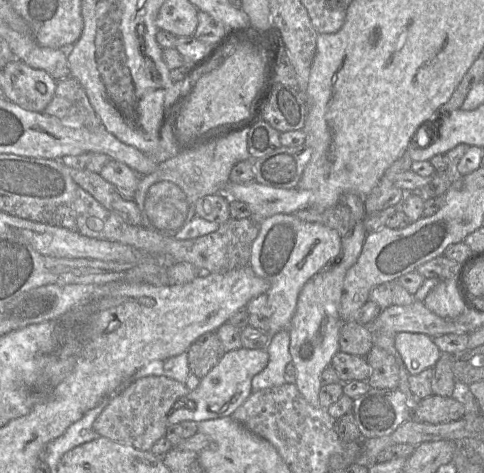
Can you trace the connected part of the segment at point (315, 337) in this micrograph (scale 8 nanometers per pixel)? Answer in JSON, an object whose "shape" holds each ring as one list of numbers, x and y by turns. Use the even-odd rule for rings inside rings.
{"shape":[[353,221,353,232,349,229,346,235,342,237,342,251,339,259,314,275,301,289,295,314,287,329,290,333,289,352,291,354,292,363,297,370,295,385,305,400,314,407,320,407,318,395,320,388,323,385,321,374,323,370,331,364,333,356,340,351,339,335,343,321,339,315,339,306,343,291,344,278,349,268,356,263,361,254,367,234,363,221,357,221,355,225]]}

